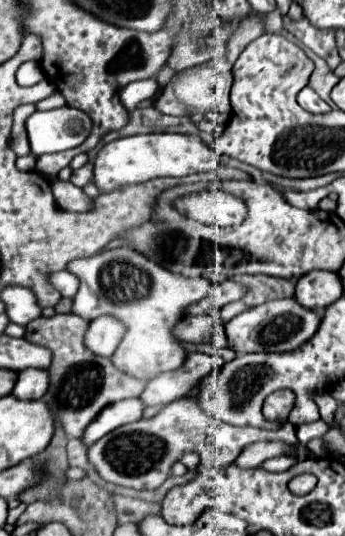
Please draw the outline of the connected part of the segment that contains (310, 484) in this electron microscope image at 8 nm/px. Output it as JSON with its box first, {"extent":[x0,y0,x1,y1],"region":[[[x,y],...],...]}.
{"extent":[288,474,317,495],"region":[[[301,474],[298,477],[294,477],[288,484],[290,491],[295,495],[304,495],[308,493],[310,489],[314,489],[317,479],[312,474]]]}

